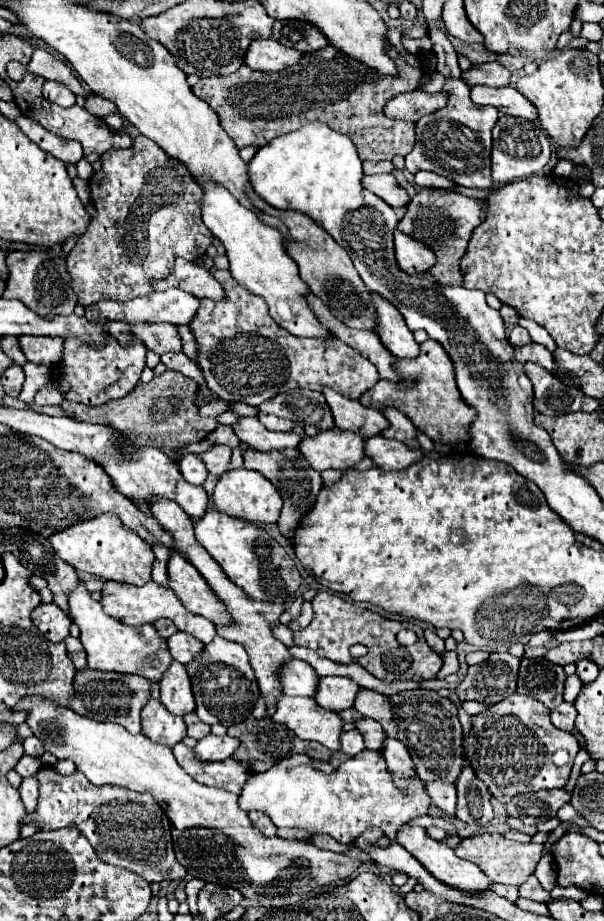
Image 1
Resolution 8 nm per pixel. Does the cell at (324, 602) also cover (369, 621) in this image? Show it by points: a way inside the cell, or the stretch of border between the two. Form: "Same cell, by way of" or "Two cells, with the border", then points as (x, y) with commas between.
Same cell, by way of (331, 609)

